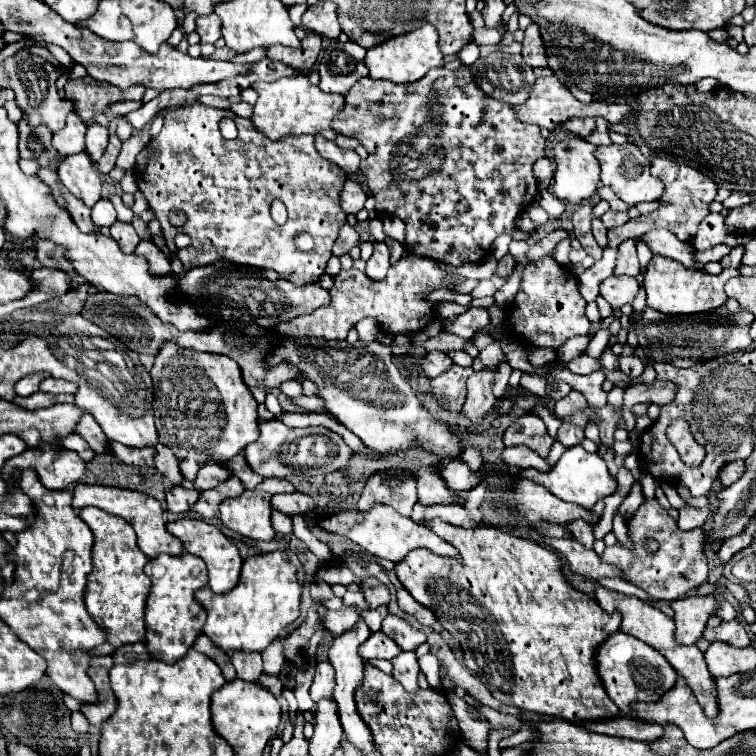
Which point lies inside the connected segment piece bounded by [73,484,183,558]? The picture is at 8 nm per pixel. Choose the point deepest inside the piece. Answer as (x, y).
(145, 514)

